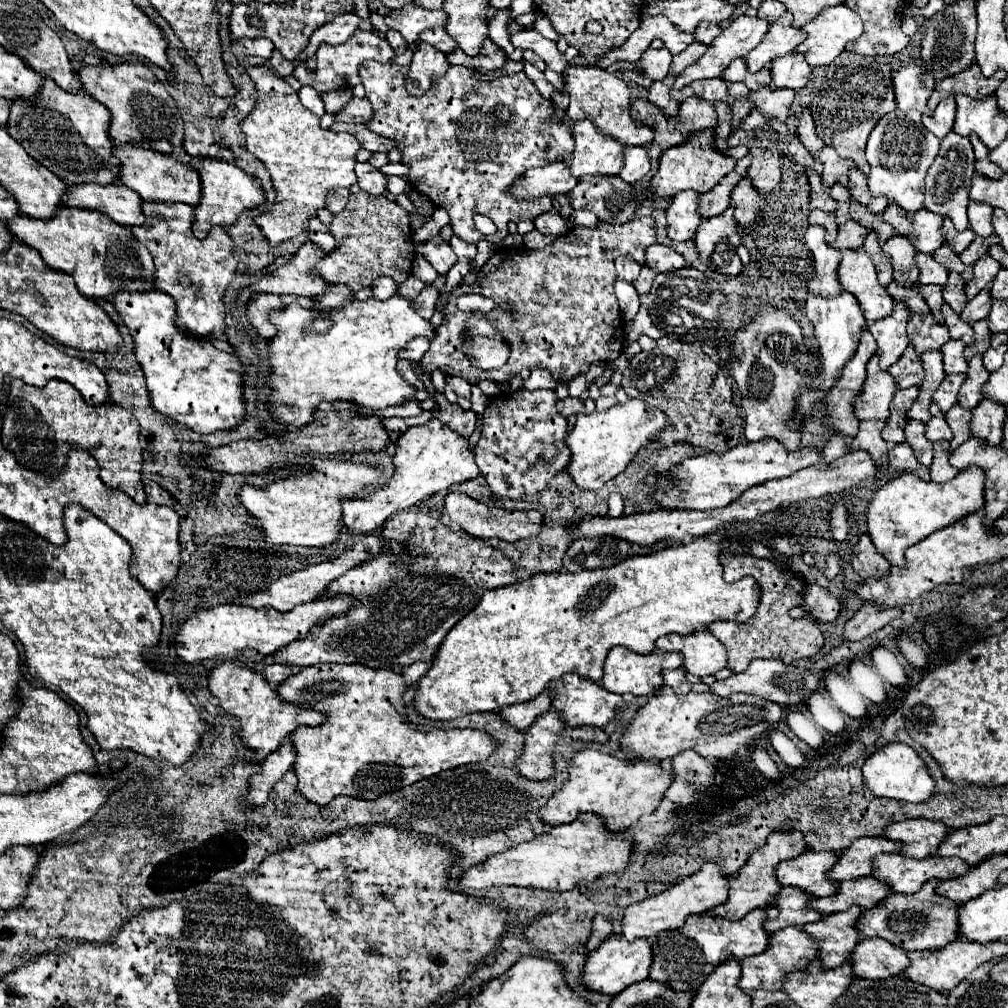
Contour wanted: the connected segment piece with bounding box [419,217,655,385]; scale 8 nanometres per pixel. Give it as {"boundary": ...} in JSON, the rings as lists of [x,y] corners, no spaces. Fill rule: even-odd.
{"boundary":[[[651,217],[631,219],[622,225],[599,223],[599,227],[573,227],[567,235],[557,237],[551,245],[545,249],[511,249],[511,247],[499,247],[495,249],[495,255],[489,257],[485,263],[481,281],[475,281],[473,285],[459,285],[449,293],[449,305],[447,305],[447,321],[435,331],[435,339],[431,339],[429,351],[421,359],[421,371],[433,373],[435,369],[441,369],[445,377],[457,375],[469,381],[471,385],[477,385],[481,379],[491,381],[509,381],[513,375],[521,373],[521,369],[547,369],[557,383],[569,385],[577,375],[587,373],[591,363],[609,363],[619,357],[623,351],[623,323],[619,315],[619,303],[615,299],[613,283],[615,283],[615,265],[613,259],[617,255],[633,255],[641,265],[645,263],[645,249],[655,243],[655,221]],[[461,293],[481,293],[495,301],[495,309],[487,315],[483,315],[487,321],[491,321],[507,339],[509,343],[509,359],[499,369],[479,369],[473,359],[469,359],[463,353],[463,331],[465,331],[465,313],[457,309],[457,297]],[[501,303],[513,303],[515,305],[515,317],[511,317],[507,311],[501,309]]]}

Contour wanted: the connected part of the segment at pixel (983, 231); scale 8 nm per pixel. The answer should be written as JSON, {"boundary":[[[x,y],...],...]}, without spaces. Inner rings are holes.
{"boundary":[[[975,201],[969,203],[969,207],[967,207],[967,217],[969,217],[969,227],[973,229],[975,235],[979,235],[979,237],[989,237],[989,235],[993,233],[991,213],[993,213],[993,207],[991,207],[991,205],[975,203]]]}

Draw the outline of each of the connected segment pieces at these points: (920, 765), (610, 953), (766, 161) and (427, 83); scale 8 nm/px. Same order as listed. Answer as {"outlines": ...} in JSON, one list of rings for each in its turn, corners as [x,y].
{"outlines":[[[[887,743],[873,755],[869,755],[861,767],[863,779],[867,781],[867,787],[873,795],[877,797],[891,797],[891,799],[901,799],[901,801],[911,801],[919,803],[925,801],[933,795],[935,791],[935,781],[931,779],[925,763],[921,757],[905,743]]],[[[611,935],[609,939],[605,939],[599,945],[599,949],[595,949],[587,955],[587,965],[583,967],[581,983],[583,983],[583,987],[593,989],[603,995],[617,995],[631,983],[639,983],[639,981],[647,979],[649,965],[651,965],[651,945],[645,939],[637,939],[631,943],[625,937]]],[[[753,109],[745,121],[739,125],[737,131],[733,131],[727,139],[727,145],[745,145],[751,153],[751,165],[747,169],[747,177],[751,179],[751,185],[757,187],[757,191],[761,195],[767,195],[771,193],[771,189],[779,183],[781,179],[781,157],[783,157],[783,149],[787,147],[787,141],[785,141],[785,135],[787,135],[787,125],[781,123],[781,121],[773,121],[773,119],[765,119],[763,115],[759,115],[757,109]]],[[[419,43],[411,61],[411,69],[407,73],[405,87],[407,91],[411,91],[411,95],[423,95],[427,89],[431,89],[431,77],[443,75],[447,69],[449,69],[447,57],[439,49],[427,43]]]]}

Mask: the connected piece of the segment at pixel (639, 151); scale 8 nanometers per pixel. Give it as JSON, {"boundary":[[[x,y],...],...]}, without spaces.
{"boundary":[[[625,147],[623,149],[623,169],[619,177],[625,183],[635,183],[649,171],[649,157],[645,147]]]}

